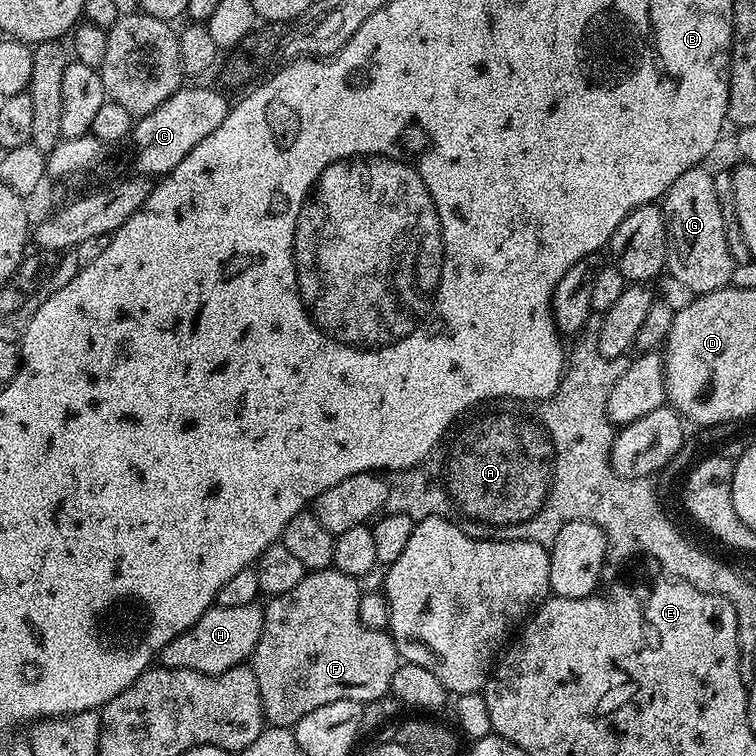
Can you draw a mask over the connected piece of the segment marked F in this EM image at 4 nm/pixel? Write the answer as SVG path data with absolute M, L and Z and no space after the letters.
M335 568L320 572L308 572L286 594L273 596L263 605L262 634L256 649L252 651L250 667L258 678L258 694L262 698L265 721L278 728L292 728L318 706L330 706L330 702L353 700L361 706L389 695L394 674L401 666L396 644L387 631L379 632L362 626L358 618L358 598L362 591L357 577L347 576Z

